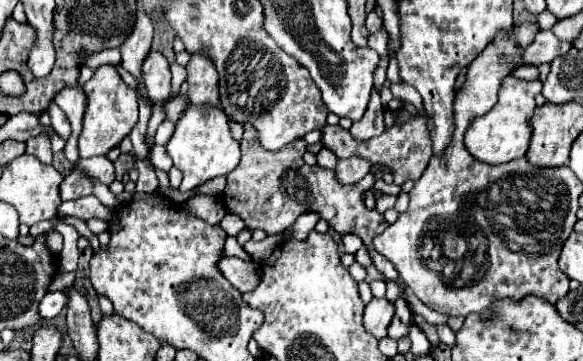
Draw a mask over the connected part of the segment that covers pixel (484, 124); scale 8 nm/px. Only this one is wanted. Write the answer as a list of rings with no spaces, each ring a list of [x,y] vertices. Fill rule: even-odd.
[[[506,75],[502,79],[502,85],[498,89],[498,101],[496,105],[482,117],[474,117],[466,129],[464,143],[470,155],[480,159],[488,165],[502,165],[512,159],[524,157],[524,151],[528,149],[528,141],[532,135],[530,119],[534,115],[534,97],[542,91],[540,81],[522,81],[514,75]]]

